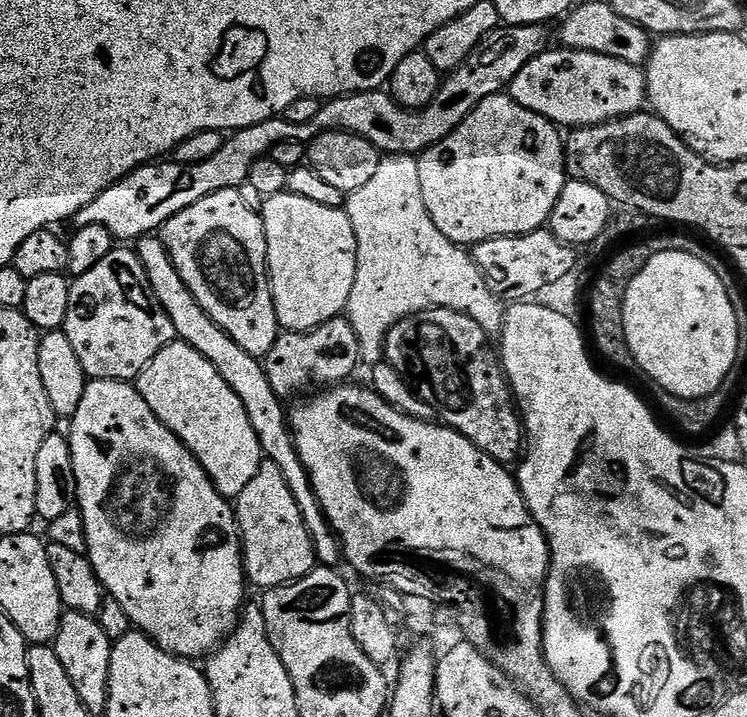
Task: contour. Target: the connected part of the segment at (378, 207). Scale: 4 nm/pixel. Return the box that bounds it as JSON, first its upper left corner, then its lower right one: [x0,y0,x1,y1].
[346,154,505,365]

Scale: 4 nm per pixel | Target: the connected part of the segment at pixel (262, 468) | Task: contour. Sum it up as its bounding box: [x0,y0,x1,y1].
[234,459,317,590]

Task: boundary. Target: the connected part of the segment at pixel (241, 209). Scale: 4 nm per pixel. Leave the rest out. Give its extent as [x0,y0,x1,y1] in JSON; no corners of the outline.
[158,188,282,357]

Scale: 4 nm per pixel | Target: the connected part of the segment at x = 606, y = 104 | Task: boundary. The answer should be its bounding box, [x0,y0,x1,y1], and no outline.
[510,46,647,130]

